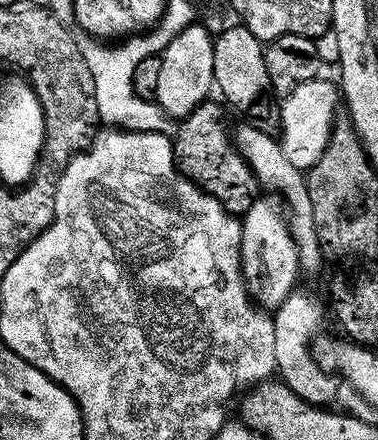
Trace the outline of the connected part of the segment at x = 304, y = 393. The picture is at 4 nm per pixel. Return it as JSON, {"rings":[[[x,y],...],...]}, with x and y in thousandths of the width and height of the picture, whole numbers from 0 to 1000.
{"rings":[[[780,661],[722,714],[728,755],[728,841],[738,864],[804,914],[833,925],[868,925],[894,898],[899,875],[892,855],[868,852],[825,807],[820,780],[852,734],[844,693],[810,666]]]}

